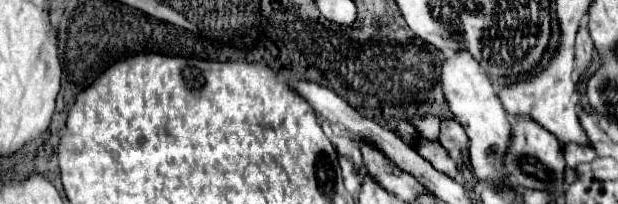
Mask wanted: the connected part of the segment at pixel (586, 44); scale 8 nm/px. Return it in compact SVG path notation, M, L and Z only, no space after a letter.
M583 23L577 31L577 41L575 41L575 59L577 59L577 65L581 67L589 67L589 59L593 55L593 41L589 37L589 29L587 25Z

